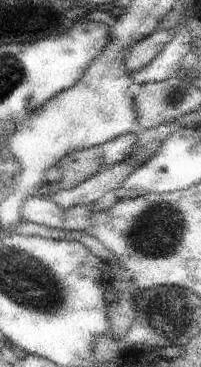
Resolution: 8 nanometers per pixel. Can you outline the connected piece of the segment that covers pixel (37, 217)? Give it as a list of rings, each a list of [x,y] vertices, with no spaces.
[[[37,194],[28,198],[22,208],[24,221],[45,225],[51,228],[64,229],[65,211],[54,202],[52,196],[44,198],[44,195]]]

